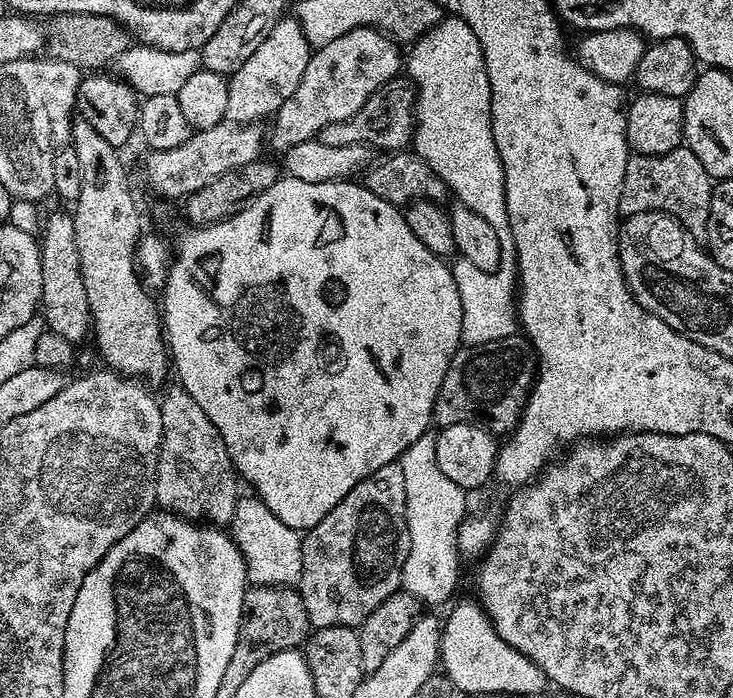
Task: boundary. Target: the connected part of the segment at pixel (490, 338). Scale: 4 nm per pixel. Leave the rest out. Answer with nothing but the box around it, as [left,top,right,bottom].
[451,258,518,346]

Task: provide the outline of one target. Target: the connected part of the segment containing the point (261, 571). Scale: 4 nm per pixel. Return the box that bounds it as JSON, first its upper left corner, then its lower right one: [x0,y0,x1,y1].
[230,494,304,587]

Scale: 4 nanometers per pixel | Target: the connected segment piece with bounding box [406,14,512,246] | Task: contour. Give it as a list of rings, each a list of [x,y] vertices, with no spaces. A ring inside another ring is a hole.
[[[448,14],[419,37],[411,48],[412,53],[406,56],[406,76],[414,85],[416,94],[415,155],[425,160],[430,170],[440,176],[459,203],[494,226],[501,245],[511,245],[504,164],[500,161],[492,133],[490,78],[474,30],[470,30],[468,23],[460,17]]]

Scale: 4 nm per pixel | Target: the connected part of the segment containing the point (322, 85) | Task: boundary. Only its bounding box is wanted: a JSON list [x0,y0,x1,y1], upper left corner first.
[272,26,402,154]

